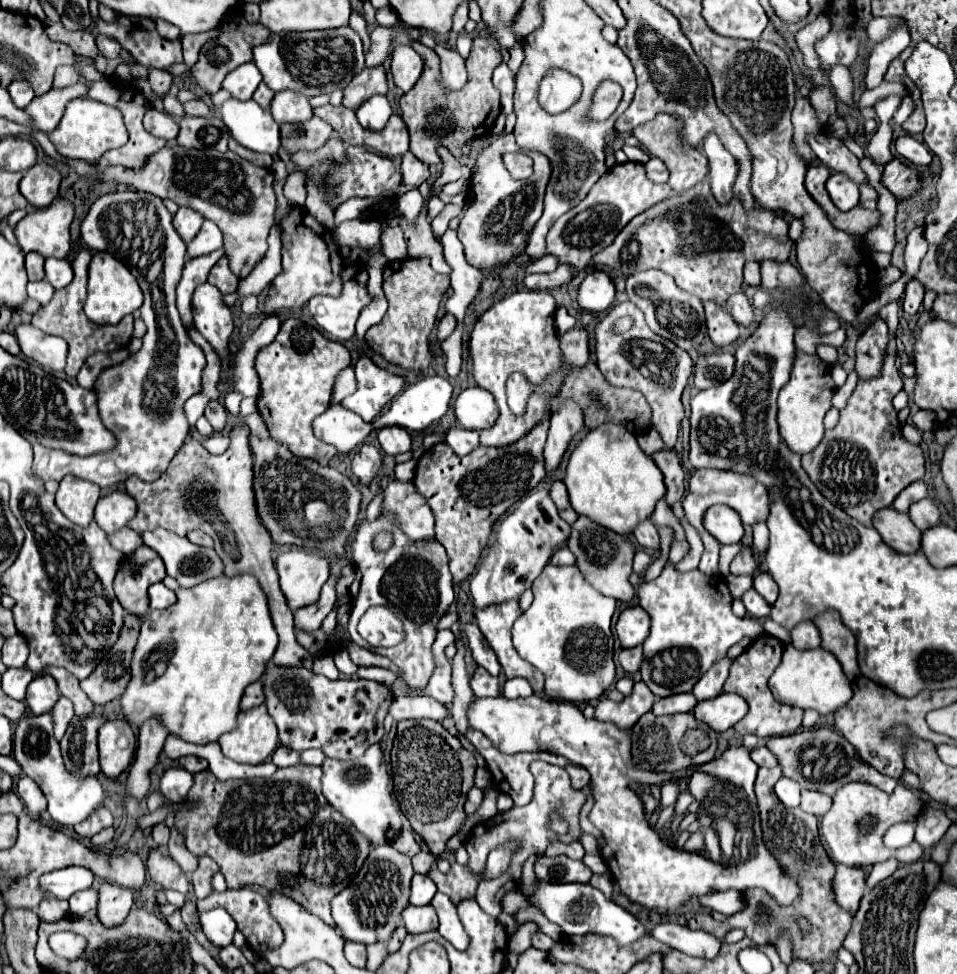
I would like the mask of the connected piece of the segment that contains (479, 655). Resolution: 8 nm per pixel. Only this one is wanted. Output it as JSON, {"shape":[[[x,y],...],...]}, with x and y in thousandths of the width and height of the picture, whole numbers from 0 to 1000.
{"shape":[[[488,639],[488,649],[486,649],[486,651],[488,651],[488,659],[490,659],[490,663],[492,663],[492,669],[494,669],[496,680],[498,680],[501,684],[505,684],[511,692],[519,694],[521,688],[524,688],[524,682],[521,682],[517,669],[509,663],[509,657],[505,655],[503,647],[498,645],[498,641]]]}

